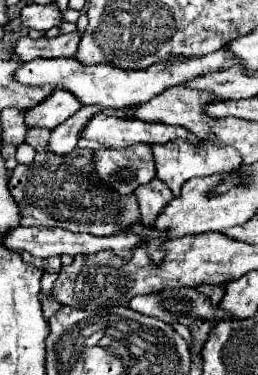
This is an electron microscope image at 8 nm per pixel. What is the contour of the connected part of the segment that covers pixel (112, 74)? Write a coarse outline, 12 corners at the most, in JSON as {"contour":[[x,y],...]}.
{"contour":[[226,47],[144,71],[70,59],[22,63],[16,79],[84,105],[130,107],[238,65]]}

